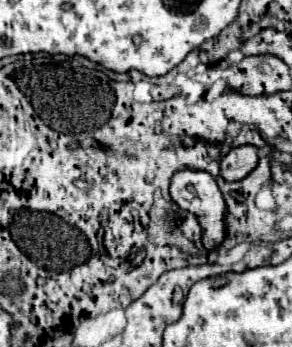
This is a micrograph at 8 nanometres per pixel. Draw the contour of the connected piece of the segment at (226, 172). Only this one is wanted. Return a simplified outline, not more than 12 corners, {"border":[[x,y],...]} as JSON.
{"border":[[254,146],[232,148],[220,160],[226,182],[246,178],[258,164]]}

